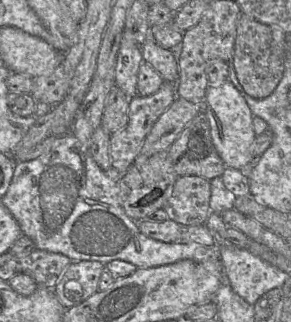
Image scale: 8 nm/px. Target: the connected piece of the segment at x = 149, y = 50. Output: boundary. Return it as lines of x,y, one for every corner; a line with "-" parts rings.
149,38
141,45
143,61
151,65
164,79
177,83
179,78
179,62
172,50
165,49

